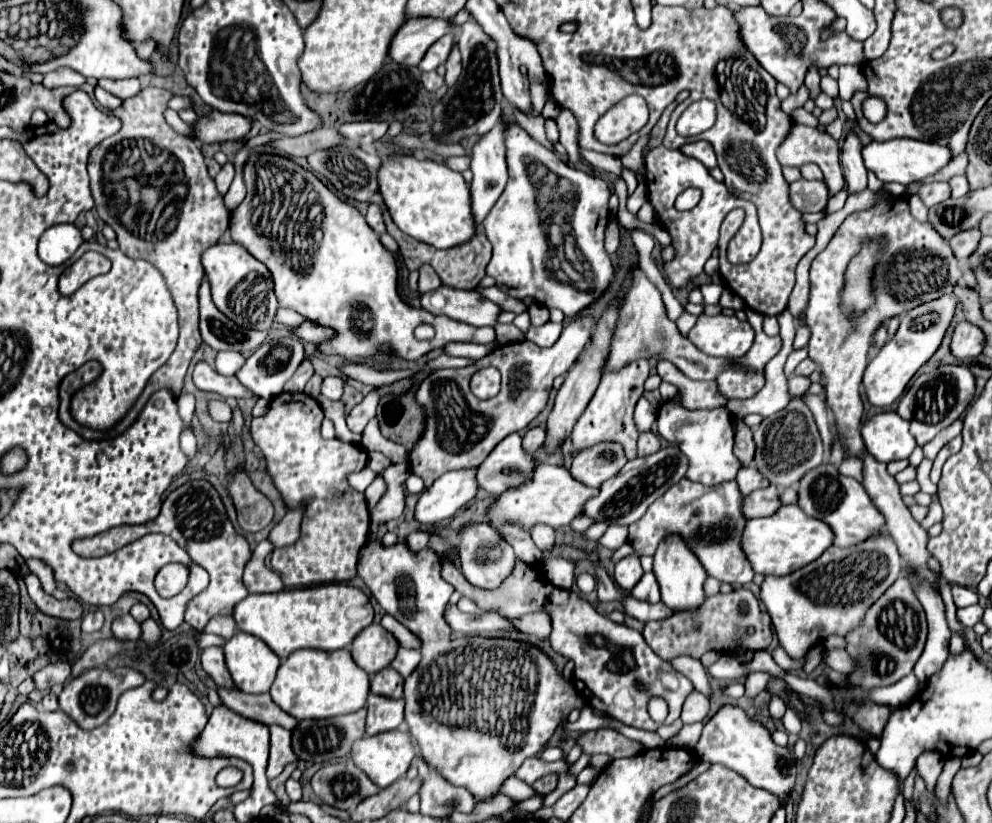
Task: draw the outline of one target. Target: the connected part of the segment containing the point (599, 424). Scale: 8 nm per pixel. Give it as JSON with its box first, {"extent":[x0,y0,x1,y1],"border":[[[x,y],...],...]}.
{"extent":[572,359,650,459],"border":[[[636,359],[628,365],[624,365],[620,371],[608,371],[602,375],[600,385],[588,403],[586,411],[582,417],[576,421],[574,431],[572,431],[572,443],[576,451],[582,451],[584,447],[592,447],[592,443],[600,441],[616,441],[624,447],[628,459],[634,459],[638,455],[636,451],[636,441],[638,441],[638,427],[632,417],[636,401],[642,397],[644,391],[644,381],[650,373],[648,359]]]}

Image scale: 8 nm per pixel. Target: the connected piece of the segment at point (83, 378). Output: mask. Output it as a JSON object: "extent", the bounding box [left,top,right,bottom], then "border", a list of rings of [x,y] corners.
{"extent":[58,361,98,429],"border":[[[88,361],[84,363],[80,369],[68,373],[62,383],[60,383],[60,407],[58,407],[58,417],[60,421],[68,427],[68,429],[78,429],[80,425],[76,425],[74,419],[70,419],[70,413],[68,413],[68,403],[70,403],[70,395],[72,391],[78,391],[78,387],[84,387],[88,385],[92,379],[96,379],[98,375],[98,363],[96,361]]]}

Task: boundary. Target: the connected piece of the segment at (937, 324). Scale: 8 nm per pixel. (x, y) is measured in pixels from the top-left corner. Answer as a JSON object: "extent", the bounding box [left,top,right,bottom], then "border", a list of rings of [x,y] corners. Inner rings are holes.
{"extent":[864,293,958,407],"border":[[[950,293],[922,303],[918,307],[914,307],[912,311],[906,311],[902,315],[902,325],[898,327],[896,335],[878,351],[878,355],[868,363],[866,371],[864,371],[864,387],[866,387],[866,395],[868,401],[876,407],[888,407],[892,405],[902,391],[906,389],[908,381],[914,377],[914,373],[938,351],[938,347],[942,345],[944,333],[948,331],[952,319],[954,319],[954,311],[956,311],[958,299]]]}

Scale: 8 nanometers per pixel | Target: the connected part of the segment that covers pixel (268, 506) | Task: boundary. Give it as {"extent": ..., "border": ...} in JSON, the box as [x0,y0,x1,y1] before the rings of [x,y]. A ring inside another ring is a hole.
{"extent":[228,471,274,533],"border":[[[244,471],[234,475],[228,489],[234,499],[238,523],[244,531],[248,531],[248,533],[262,531],[272,521],[272,517],[274,517],[272,503],[260,491],[256,491],[256,487],[250,483],[250,479]]]}

